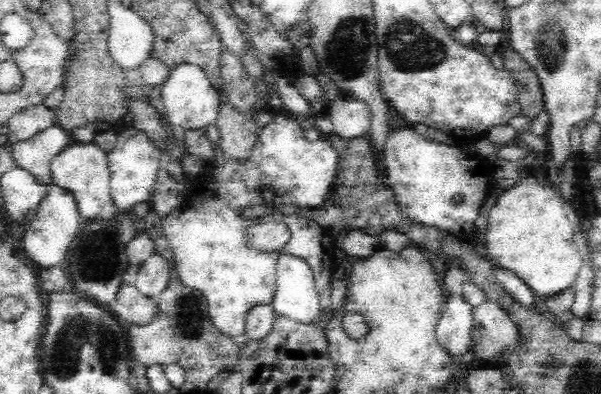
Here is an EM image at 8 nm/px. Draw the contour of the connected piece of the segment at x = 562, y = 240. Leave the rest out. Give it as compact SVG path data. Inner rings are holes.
M524 177L502 193L490 209L488 231L482 239L488 247L486 259L494 267L518 275L538 297L560 295L564 289L574 287L576 275L584 265L574 241L574 235L582 231L582 215L584 213L578 213L572 203L564 203L562 191L556 187L550 189L540 185L534 177Z

